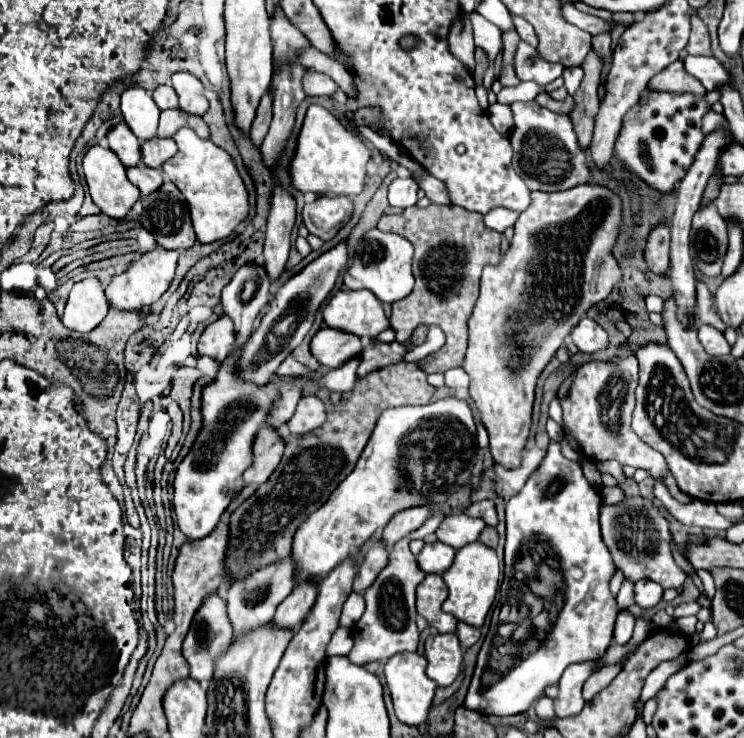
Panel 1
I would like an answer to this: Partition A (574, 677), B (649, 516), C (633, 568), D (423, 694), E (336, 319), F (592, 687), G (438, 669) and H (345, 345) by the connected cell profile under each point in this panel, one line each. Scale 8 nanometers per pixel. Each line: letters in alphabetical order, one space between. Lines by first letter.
A
B C
D
E
F
G
H

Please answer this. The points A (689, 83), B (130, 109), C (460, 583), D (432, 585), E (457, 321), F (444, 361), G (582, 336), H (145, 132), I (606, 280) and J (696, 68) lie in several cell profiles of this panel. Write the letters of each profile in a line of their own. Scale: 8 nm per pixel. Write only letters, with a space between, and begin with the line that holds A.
A
B H
C
D
E F
G
I
J

